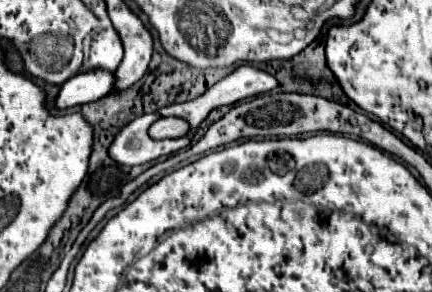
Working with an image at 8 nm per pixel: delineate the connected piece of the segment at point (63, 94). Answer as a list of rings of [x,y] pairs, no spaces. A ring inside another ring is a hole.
[[[91,70],[85,74],[73,76],[73,80],[67,80],[57,98],[55,108],[65,110],[73,106],[83,106],[89,102],[95,102],[103,96],[113,92],[113,74],[107,70]]]

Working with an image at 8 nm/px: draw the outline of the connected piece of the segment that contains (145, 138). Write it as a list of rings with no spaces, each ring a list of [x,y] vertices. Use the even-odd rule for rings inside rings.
[[[143,114],[123,126],[121,132],[113,138],[113,144],[109,146],[111,160],[123,166],[137,166],[157,160],[159,156],[171,156],[177,150],[189,146],[191,140],[187,136],[175,140],[151,140],[147,134],[151,124],[153,114]]]

